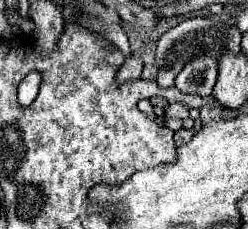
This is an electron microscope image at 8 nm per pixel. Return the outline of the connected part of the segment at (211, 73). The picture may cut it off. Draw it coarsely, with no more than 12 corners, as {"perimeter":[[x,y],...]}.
{"perimeter":[[194,57],[176,77],[182,93],[208,97],[218,61]]}

